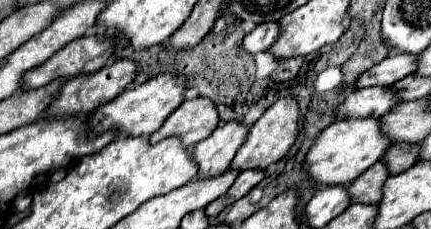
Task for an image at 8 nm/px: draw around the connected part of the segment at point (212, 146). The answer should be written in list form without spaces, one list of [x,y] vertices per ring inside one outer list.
[[[228,121],[218,125],[214,133],[208,139],[200,141],[192,151],[194,161],[200,165],[196,179],[214,177],[220,171],[228,169],[234,155],[238,153],[238,147],[242,147],[246,135],[248,127],[240,121]]]

